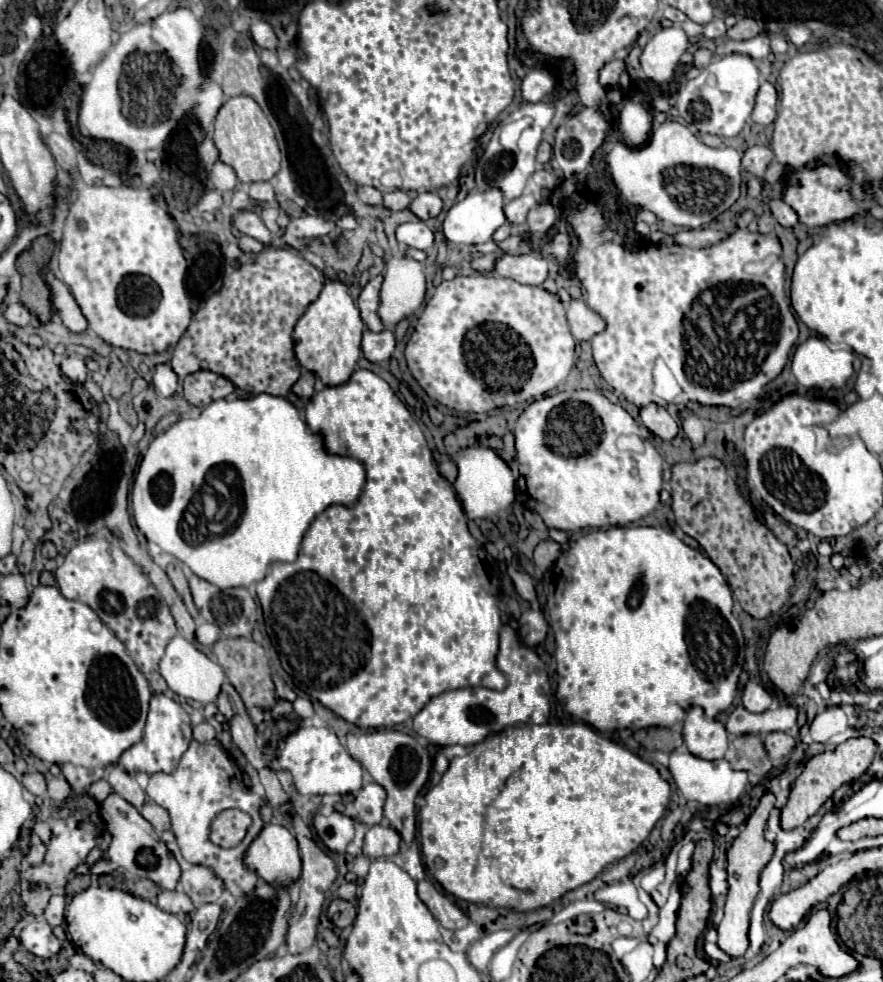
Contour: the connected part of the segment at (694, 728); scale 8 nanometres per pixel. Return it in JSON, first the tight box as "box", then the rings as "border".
{"box":[682,706,728,760],"border":[[[694,706],[688,712],[682,728],[682,738],[686,750],[704,760],[720,760],[728,750],[726,728],[716,720],[708,720],[700,706]]]}

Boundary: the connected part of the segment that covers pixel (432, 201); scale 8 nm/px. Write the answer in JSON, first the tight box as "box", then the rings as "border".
{"box":[410,192,442,220],"border":[[[422,192],[418,194],[412,204],[410,204],[410,210],[420,218],[420,220],[428,220],[428,218],[434,218],[440,214],[442,210],[442,200],[436,192]]]}

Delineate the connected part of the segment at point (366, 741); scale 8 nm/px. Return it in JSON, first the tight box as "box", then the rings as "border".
{"box":[346,730,432,846],"border":[[[370,730],[370,732],[356,732],[348,734],[346,738],[348,752],[352,754],[354,760],[366,768],[374,782],[380,784],[388,798],[384,804],[384,816],[390,820],[390,826],[400,834],[402,842],[406,846],[414,844],[414,832],[416,832],[416,796],[426,784],[430,770],[432,770],[432,760],[430,754],[424,746],[420,746],[412,736],[396,732],[396,730]]]}

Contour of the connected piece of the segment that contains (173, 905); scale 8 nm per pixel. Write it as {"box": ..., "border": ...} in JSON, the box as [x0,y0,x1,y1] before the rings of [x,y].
{"box":[156,890,194,916],"border":[[[160,890],[156,896],[156,904],[164,912],[170,912],[176,916],[188,916],[194,910],[192,900],[184,892],[178,892],[178,890]]]}

